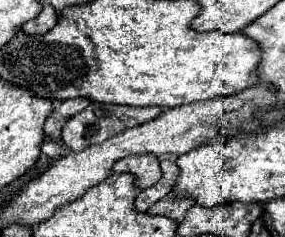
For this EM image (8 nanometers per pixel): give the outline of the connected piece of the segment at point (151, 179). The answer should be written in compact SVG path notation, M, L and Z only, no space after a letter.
M125 157L113 165L113 173L131 173L135 177L135 187L139 191L155 185L161 179L161 167L157 157Z

